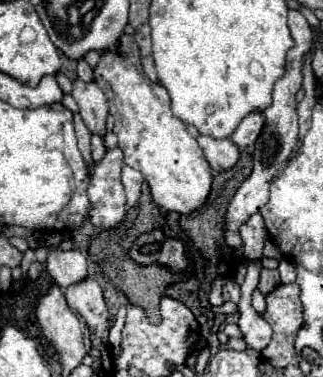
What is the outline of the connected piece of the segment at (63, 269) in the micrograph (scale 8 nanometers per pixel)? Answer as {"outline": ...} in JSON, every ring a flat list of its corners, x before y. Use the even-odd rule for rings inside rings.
{"outline":[[79,250,49,252,47,272,61,288,67,288,87,278,87,258]]}

